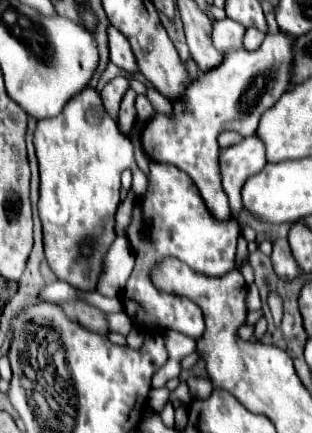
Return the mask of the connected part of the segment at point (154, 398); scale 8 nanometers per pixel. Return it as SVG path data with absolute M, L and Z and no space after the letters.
M166 387L158 388L158 389L151 389L148 395L148 405L149 407L155 412L160 413L163 409L164 405L166 404L169 391Z

